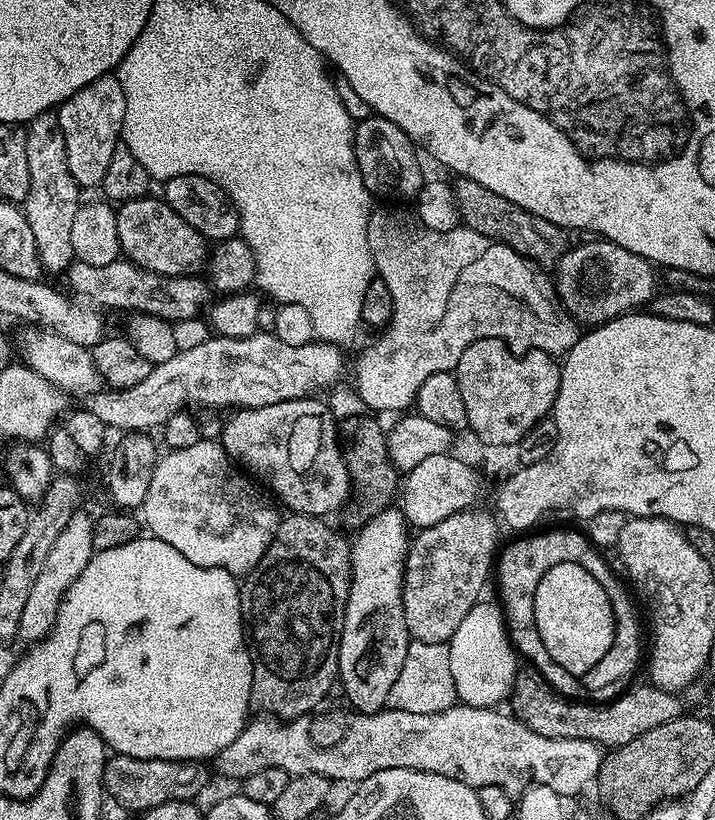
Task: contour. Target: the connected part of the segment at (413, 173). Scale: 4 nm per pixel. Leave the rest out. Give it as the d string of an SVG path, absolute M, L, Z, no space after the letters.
M372 114L369 117L353 127L352 135L356 165L362 174L363 185L377 199L392 198L394 202L415 199L426 182L416 145L400 127L394 126L394 122L384 116Z

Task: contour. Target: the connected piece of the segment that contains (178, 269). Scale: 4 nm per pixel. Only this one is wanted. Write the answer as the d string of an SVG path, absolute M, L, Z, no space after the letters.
M146 195L140 200L125 200L116 208L121 253L140 268L144 268L148 272L157 272L163 276L186 276L199 273L199 268L201 271L205 267L210 255L209 241L205 240L204 235L198 230L194 230L194 226L190 226L190 222L178 218L178 214L174 214L174 210L170 210L170 206L164 203L163 199L152 199L151 195Z

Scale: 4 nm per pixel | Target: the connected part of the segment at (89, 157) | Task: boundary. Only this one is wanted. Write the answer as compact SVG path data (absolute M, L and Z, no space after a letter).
M109 74L90 82L90 86L82 86L82 90L59 105L56 117L62 138L65 139L66 162L74 182L84 190L99 189L104 183L110 158L114 158L114 150L124 130L126 94L120 85L119 75Z

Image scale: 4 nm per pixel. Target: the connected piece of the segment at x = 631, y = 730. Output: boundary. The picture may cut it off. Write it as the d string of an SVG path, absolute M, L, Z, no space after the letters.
M517 671L516 680L512 683L511 711L530 730L546 738L582 738L611 750L638 738L638 734L646 734L646 730L654 730L654 726L662 726L662 722L670 722L682 712L679 695L663 692L648 682L622 693L609 704L583 704L583 699L569 698L556 691L541 678L539 672L527 671Z

